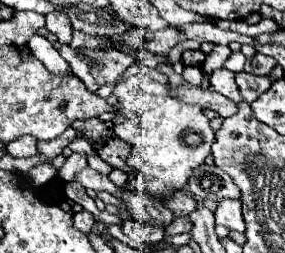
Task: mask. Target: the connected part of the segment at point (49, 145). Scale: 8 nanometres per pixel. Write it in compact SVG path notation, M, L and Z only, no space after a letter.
M69 127L69 129L65 129L57 139L51 139L51 141L39 141L39 153L47 159L47 161L51 161L51 159L55 159L57 155L61 155L63 153L63 149L71 143L75 139L75 129L73 127Z

